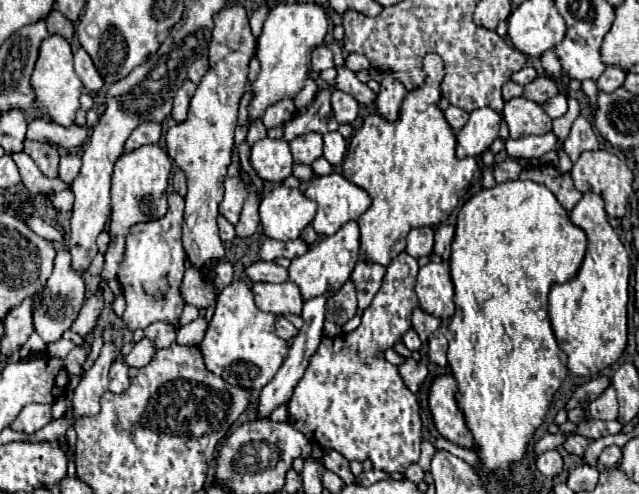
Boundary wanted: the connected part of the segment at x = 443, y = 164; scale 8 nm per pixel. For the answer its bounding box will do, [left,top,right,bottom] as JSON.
[341,53,479,267]

